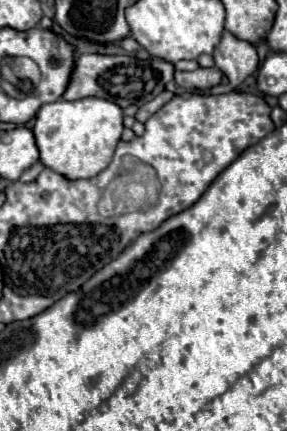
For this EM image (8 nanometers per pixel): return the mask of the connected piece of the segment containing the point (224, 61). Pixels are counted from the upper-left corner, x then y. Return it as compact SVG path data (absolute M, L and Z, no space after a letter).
M223 32L219 46L213 52L215 66L229 78L229 84L237 88L245 78L249 78L257 66L257 50L243 40L237 40L231 32Z

